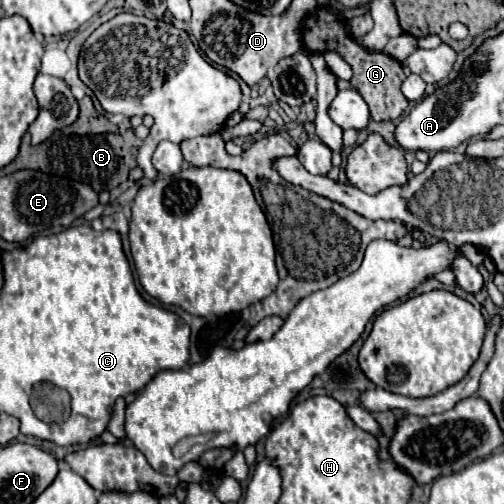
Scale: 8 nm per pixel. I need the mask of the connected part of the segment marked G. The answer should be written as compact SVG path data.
M332 5L328 7L316 7L314 11L310 11L304 21L302 21L302 45L310 55L322 55L326 51L336 51L354 71L350 85L352 89L356 89L358 93L362 93L362 97L366 99L372 119L374 121L394 121L400 119L400 115L404 113L404 109L408 107L408 101L404 99L400 85L406 79L400 61L396 61L394 57L382 53L382 51L368 51L366 47L362 47L348 29L348 23L340 17L340 11Z

